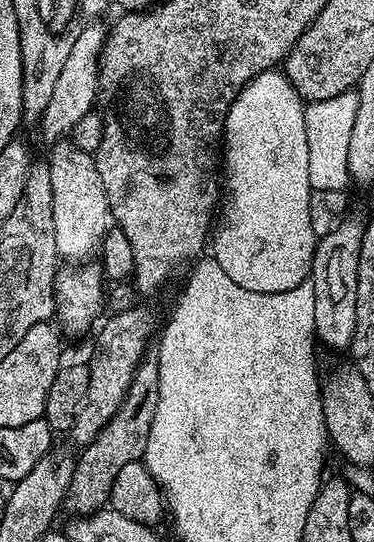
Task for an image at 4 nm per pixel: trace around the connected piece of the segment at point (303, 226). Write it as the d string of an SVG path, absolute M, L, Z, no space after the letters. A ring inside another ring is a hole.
M269 71L259 73L254 80L248 82L240 94L233 99L232 105L228 108L228 114L224 120L224 131L222 134L222 204L218 209L218 220L214 225L214 232L210 237L210 253L238 283L238 287L246 287L246 291L258 291L259 293L277 293L278 291L290 291L290 287L298 287L298 283L309 280L312 271L312 260L316 250L318 238L314 235L314 227L310 223L310 199L313 195L312 184L310 183L310 155L306 147L306 123L304 122L305 102L302 100L292 82L280 71Z

